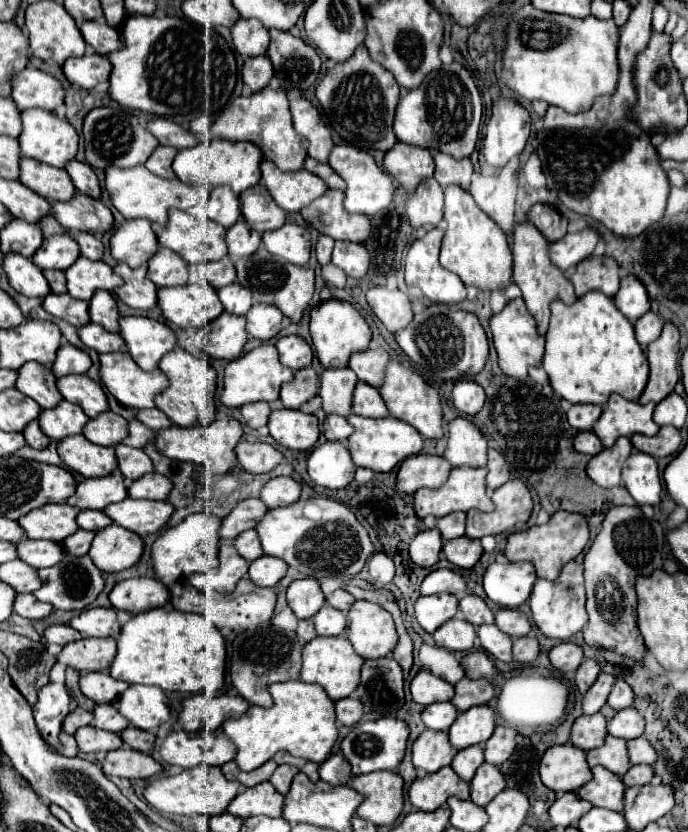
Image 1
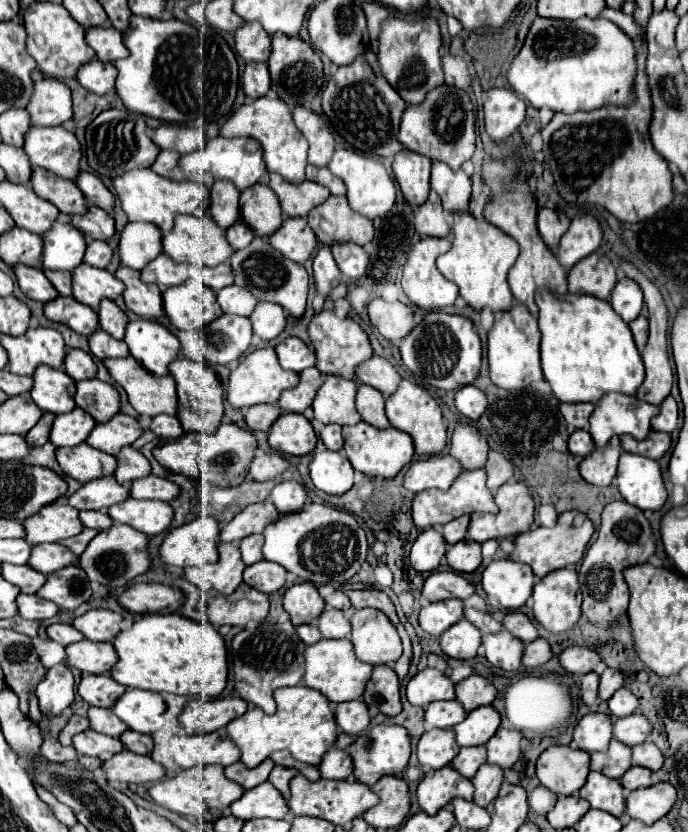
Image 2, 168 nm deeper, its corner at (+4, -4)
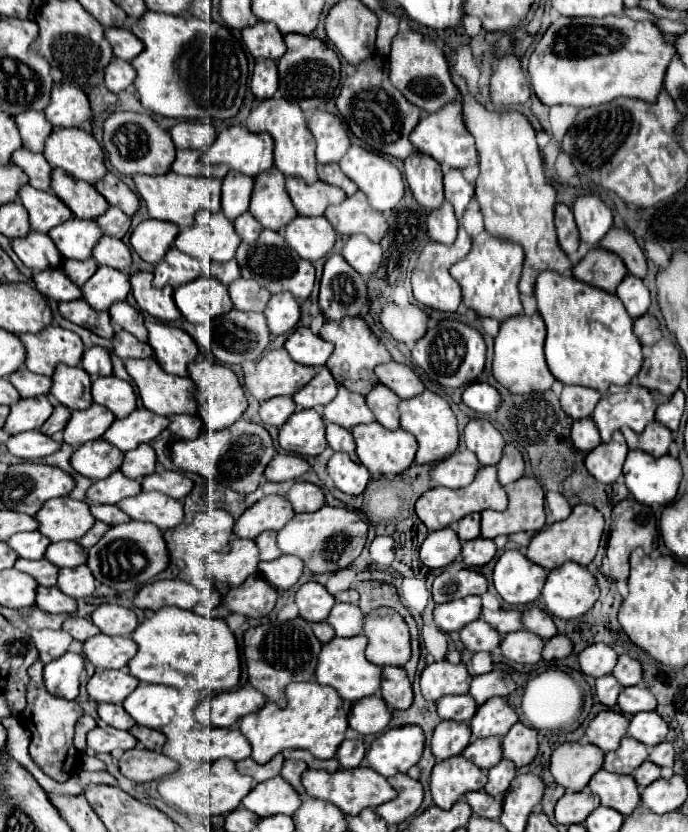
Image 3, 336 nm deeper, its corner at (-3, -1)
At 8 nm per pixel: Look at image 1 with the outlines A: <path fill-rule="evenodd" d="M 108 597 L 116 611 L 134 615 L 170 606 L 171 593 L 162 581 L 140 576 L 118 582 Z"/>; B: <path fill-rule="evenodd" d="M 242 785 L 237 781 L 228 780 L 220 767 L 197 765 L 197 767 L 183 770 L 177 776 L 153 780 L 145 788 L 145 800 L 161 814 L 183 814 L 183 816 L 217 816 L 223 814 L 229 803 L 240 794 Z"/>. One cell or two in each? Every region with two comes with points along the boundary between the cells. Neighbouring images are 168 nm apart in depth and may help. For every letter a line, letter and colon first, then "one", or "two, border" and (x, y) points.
A: one
B: one

